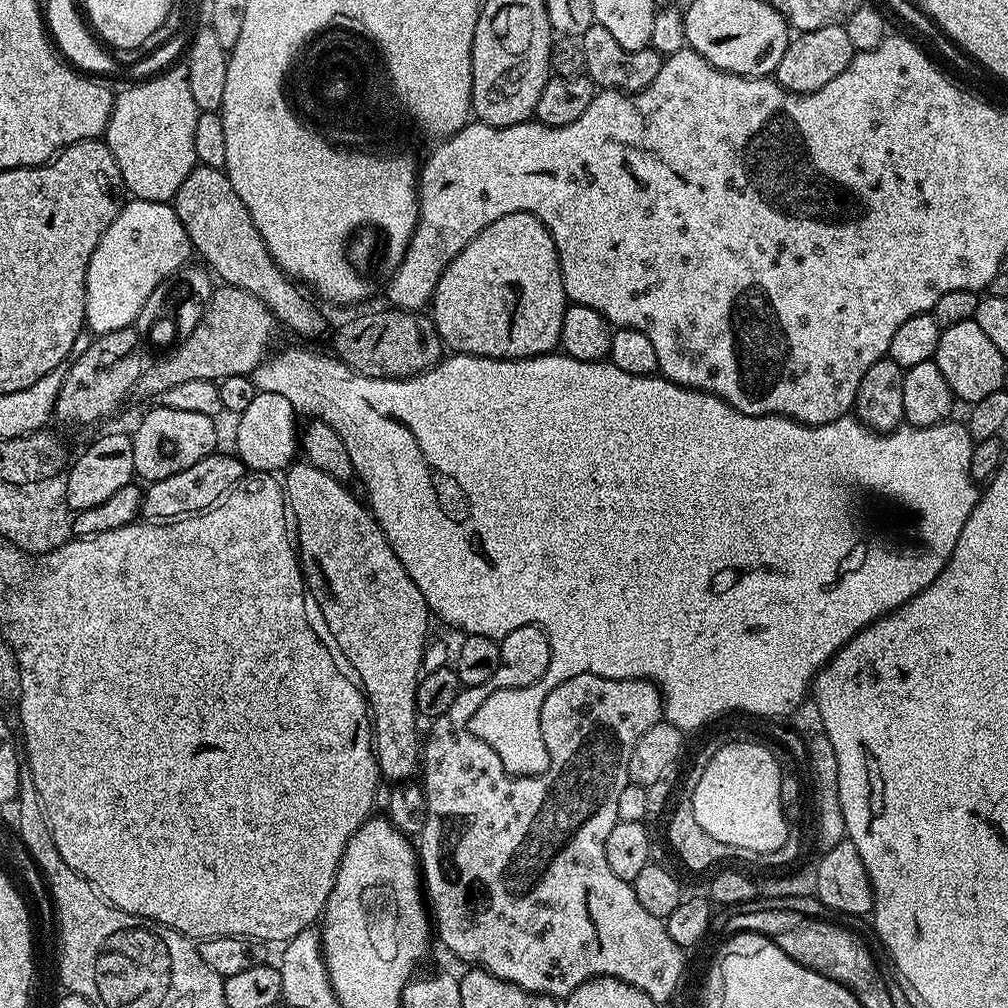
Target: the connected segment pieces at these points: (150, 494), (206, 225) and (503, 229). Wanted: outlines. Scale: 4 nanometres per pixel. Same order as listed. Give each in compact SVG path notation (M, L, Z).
M213 454L202 458L202 462L194 462L194 466L190 466L190 470L182 470L182 474L170 474L170 478L151 481L144 488L140 516L148 522L171 522L189 514L211 509L224 493L234 488L246 474L245 466L239 456L220 455Z
M203 166L193 168L192 173L186 178L186 182L182 182L182 186L178 186L174 207L176 220L182 222L195 255L201 256L205 260L203 263L207 265L211 275L217 281L220 279L221 285L254 294L254 298L258 298L270 309L277 325L284 327L285 324L294 335L301 336L304 340L316 340L323 334L323 314L300 294L301 289L273 262L262 234L258 234L258 226L254 226L254 218L250 218L250 210L246 210L246 202L242 202L242 198L238 198L238 194L234 194L234 186L230 186L230 178L223 168L205 168Z
M511 212L502 218L498 218L498 222L490 222L490 226L486 226L486 230L479 232L446 266L442 278L438 278L436 292L432 295L430 315L432 317L432 325L435 326L441 341L453 353L466 356L485 356L495 360L521 360L527 356L546 356L557 351L560 335L562 334L565 307L566 297L564 295L562 274L560 273L560 255L556 253L556 243L552 233L536 216L532 216L528 212Z

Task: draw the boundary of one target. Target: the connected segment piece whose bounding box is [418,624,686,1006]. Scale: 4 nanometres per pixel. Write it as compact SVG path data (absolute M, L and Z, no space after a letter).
M527 624L518 630L510 630L510 634L506 634L503 640L499 641L499 645L500 665L498 670L494 670L494 678L490 678L490 682L482 682L482 686L461 687L458 698L454 698L454 702L450 705L450 710L446 710L446 714L442 714L437 720L431 721L429 728L432 729L426 732L426 739L422 744L422 776L424 772L422 784L428 793L428 813L424 819L424 828L418 837L418 864L422 869L422 880L426 885L426 896L430 901L430 910L434 915L435 935L437 932L441 942L458 959L465 960L465 965L483 968L491 976L502 978L506 982L510 982L527 992L534 992L538 996L567 998L579 984L593 980L596 976L613 976L638 990L642 990L642 994L650 997L657 1006L664 1006L664 1003L667 1005L677 995L676 987L679 986L680 979L684 976L685 949L680 948L678 942L674 942L674 938L670 938L667 923L661 917L650 914L650 910L646 910L642 906L642 902L638 902L631 883L618 878L614 874L614 870L610 870L610 865L606 863L606 838L610 838L610 830L614 830L614 826L619 821L618 798L621 797L623 788L630 782L628 767L630 766L630 758L634 754L634 746L638 742L638 738L642 738L642 734L646 734L646 730L650 730L650 726L659 724L662 720L664 701L659 687L650 680L611 680L601 676L582 674L570 678L566 682L562 682L562 686L550 690L544 703L542 721L544 741L548 752L552 755L550 766L541 776L532 776L532 782L522 782L518 786L518 790L514 790L514 802L510 802L508 814L504 814L502 824L474 826L466 832L466 826L460 826L460 822L454 822L454 818L452 818L456 810L452 810L452 806L448 806L448 804L442 804L444 794L448 794L448 792L444 792L444 786L448 782L444 782L446 778L444 778L444 770L442 770L444 768L442 764L446 758L446 746L452 748L450 744L454 742L454 732L460 734L462 730L468 729L470 718L476 713L478 706L482 706L482 702L486 702L486 698L490 694L494 694L498 690L523 690L529 687L534 679L532 664L543 665L546 660L544 629L534 624Z

